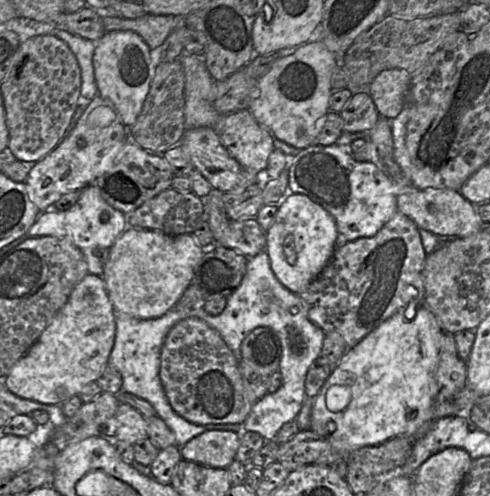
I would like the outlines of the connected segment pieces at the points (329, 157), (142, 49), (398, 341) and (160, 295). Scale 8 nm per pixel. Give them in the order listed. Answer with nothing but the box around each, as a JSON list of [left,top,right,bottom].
[[287,144,417,246],[93,31,155,127],[310,304,457,452],[102,227,204,320]]

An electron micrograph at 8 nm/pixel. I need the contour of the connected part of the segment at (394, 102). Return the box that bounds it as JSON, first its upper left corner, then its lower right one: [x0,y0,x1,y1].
[367,69,411,120]

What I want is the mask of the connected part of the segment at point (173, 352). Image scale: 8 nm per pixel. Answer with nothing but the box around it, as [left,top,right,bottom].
[159,317,253,424]

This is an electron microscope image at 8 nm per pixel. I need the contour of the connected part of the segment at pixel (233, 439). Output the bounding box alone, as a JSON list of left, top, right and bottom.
[180,431,240,468]

